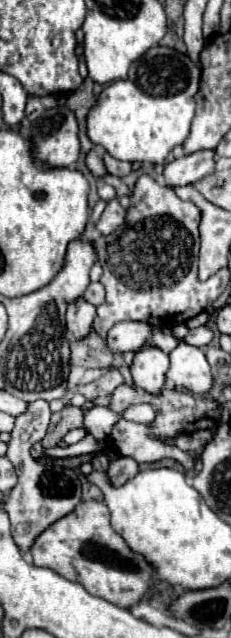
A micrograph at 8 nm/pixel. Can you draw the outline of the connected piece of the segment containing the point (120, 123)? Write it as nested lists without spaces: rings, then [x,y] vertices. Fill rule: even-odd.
[[[157,45],[131,63],[127,79],[119,79],[101,91],[97,103],[87,113],[87,137],[119,161],[163,163],[169,151],[175,145],[181,145],[189,135],[191,121],[195,117],[195,93],[199,91],[199,81],[201,71],[187,55]]]

